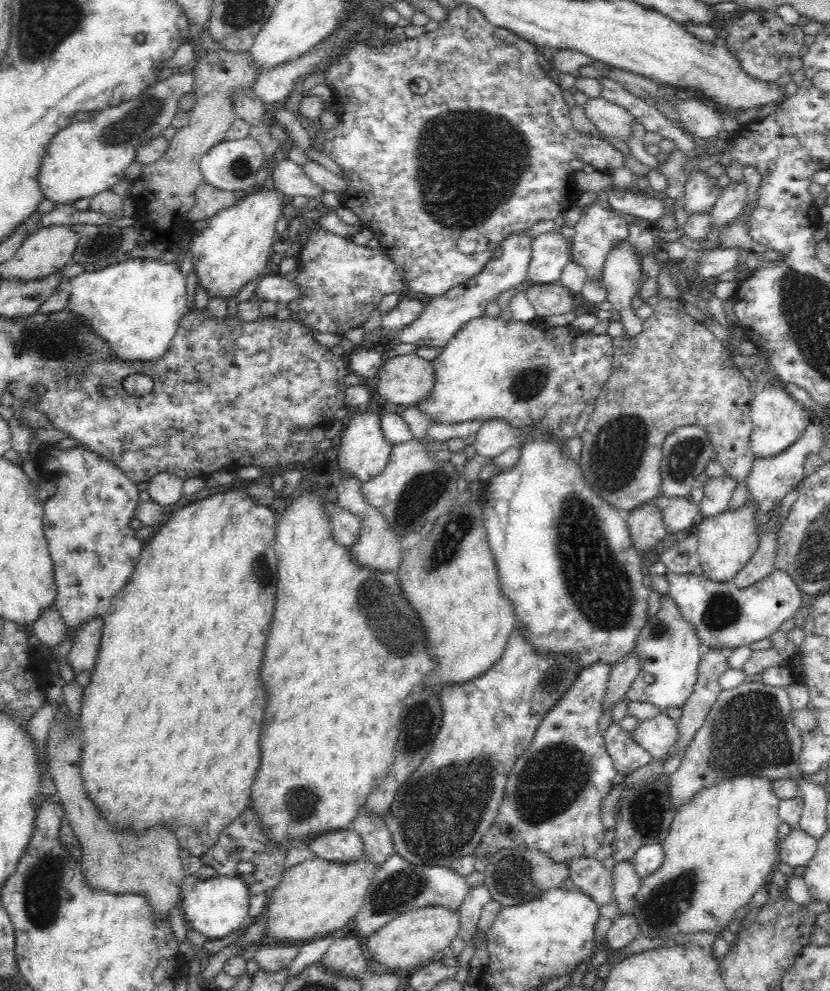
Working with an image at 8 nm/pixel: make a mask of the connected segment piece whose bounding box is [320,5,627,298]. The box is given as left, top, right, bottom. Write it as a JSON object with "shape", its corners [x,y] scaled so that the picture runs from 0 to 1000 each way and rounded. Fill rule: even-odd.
{"shape":[[[553,5],[540,11],[537,20],[529,24],[528,29],[516,31],[511,36],[493,38],[470,45],[446,40],[431,40],[424,43],[402,65],[396,65],[387,73],[404,89],[404,93],[400,95],[402,104],[399,111],[406,115],[408,125],[405,129],[390,133],[386,151],[405,165],[412,168],[412,172],[416,174],[419,190],[412,195],[411,206],[425,212],[427,216],[434,220],[436,228],[451,234],[452,240],[460,246],[459,250],[470,258],[475,267],[484,273],[487,285],[496,295],[510,296],[517,301],[523,301],[533,299],[534,296],[554,287],[560,287],[584,270],[590,258],[598,255],[602,244],[612,236],[640,230],[648,222],[669,221],[684,212],[694,200],[701,196],[693,185],[695,166],[710,165],[730,176],[741,170],[755,169],[751,153],[725,137],[701,135],[694,131],[689,125],[688,109],[680,102],[675,86],[667,84],[655,69],[651,67],[649,53],[649,48],[627,38],[616,30],[590,24],[576,8]],[[500,79],[511,79],[518,84],[518,89],[512,95],[500,95],[494,90],[494,85],[499,83]],[[564,234],[569,234],[566,238],[578,236],[586,242],[583,250],[575,250],[570,257],[554,255],[549,249],[552,240],[564,238]]]}

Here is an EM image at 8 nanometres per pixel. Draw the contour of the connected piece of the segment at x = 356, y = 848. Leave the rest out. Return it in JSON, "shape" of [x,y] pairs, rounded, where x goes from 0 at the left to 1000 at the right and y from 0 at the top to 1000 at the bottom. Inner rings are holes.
{"shape":[[[419,836],[383,840],[366,850],[376,862],[400,870],[422,870],[436,864],[436,847]]]}

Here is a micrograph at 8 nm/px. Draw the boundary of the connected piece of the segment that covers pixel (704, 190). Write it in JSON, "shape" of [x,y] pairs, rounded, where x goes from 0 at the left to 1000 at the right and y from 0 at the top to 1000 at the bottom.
{"shape":[[[835,170],[828,176],[824,206],[829,216],[853,214],[867,198],[869,192],[864,187],[864,180],[854,177],[852,173]]]}

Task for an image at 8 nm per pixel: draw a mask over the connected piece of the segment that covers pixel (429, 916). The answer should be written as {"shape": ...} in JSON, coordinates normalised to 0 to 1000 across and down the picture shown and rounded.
{"shape":[[[508,914],[482,921],[470,930],[449,940],[441,949],[448,967],[470,979],[487,979],[493,982],[514,974],[525,961],[537,957],[553,943],[554,921],[552,916],[536,914]]]}

